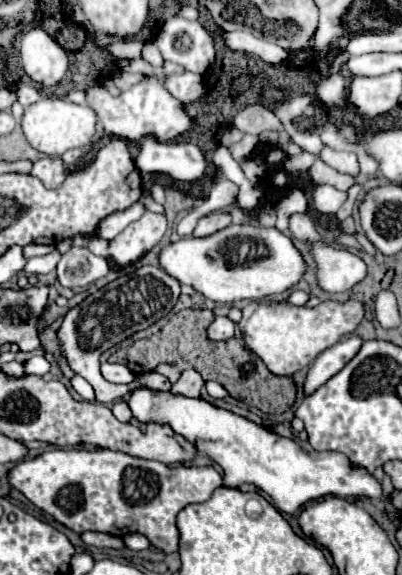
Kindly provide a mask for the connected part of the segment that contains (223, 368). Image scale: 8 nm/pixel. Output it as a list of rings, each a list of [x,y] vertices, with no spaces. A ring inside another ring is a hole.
[[[184,309],[176,313],[156,335],[150,339],[134,341],[130,347],[122,347],[110,355],[108,361],[124,363],[132,373],[148,373],[154,371],[160,363],[172,363],[180,369],[196,369],[202,379],[212,379],[220,383],[234,399],[246,401],[252,407],[258,407],[266,415],[280,415],[288,411],[296,401],[296,385],[292,377],[276,377],[272,375],[266,365],[254,357],[244,341],[232,337],[230,341],[214,343],[206,339],[206,325],[214,319],[212,311],[208,309]]]

